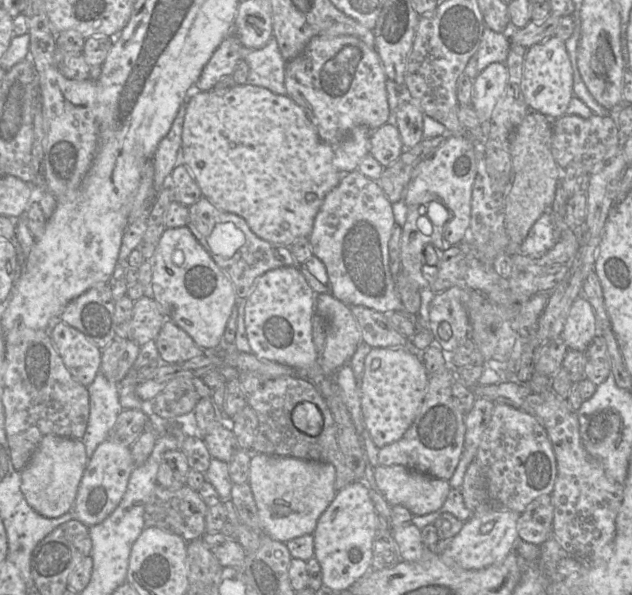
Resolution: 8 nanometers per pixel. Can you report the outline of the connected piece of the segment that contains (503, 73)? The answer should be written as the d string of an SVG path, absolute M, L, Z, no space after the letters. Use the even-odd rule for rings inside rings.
M494 62L473 80L471 106L482 123L490 121L492 112L504 93L507 79L508 70L505 63Z

